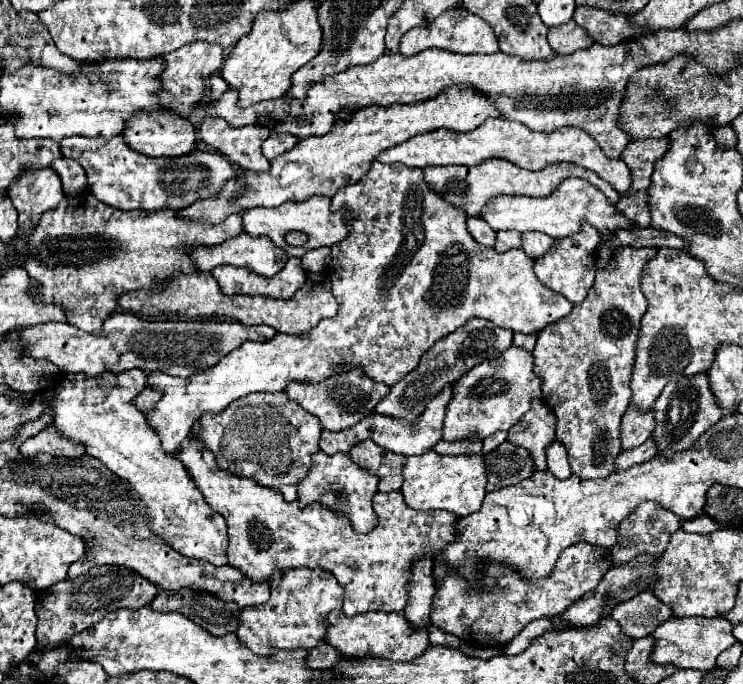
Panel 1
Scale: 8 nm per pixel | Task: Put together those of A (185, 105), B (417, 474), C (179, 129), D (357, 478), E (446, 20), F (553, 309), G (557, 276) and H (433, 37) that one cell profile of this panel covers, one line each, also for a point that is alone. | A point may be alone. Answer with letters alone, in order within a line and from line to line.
A
B
C
D
E H
F
G

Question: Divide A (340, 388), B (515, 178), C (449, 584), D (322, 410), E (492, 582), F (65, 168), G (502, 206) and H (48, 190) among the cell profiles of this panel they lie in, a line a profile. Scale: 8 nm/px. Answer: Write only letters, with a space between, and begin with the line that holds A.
A D
B
C E
F
G
H

